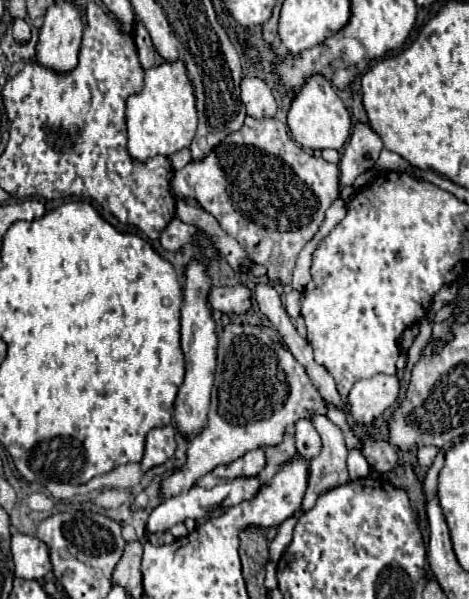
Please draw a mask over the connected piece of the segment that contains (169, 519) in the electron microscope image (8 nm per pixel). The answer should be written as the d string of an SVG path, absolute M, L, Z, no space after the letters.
M254 476L254 478L234 478L230 482L222 482L222 484L216 484L212 488L200 488L200 486L192 486L190 490L186 492L180 492L178 496L172 496L172 498L166 498L162 500L148 516L148 522L146 522L146 534L160 534L160 532L166 532L170 530L174 524L178 522L184 522L186 518L204 518L208 512L224 506L224 508L232 508L248 498L254 498L258 494L262 486L262 480L260 476Z

